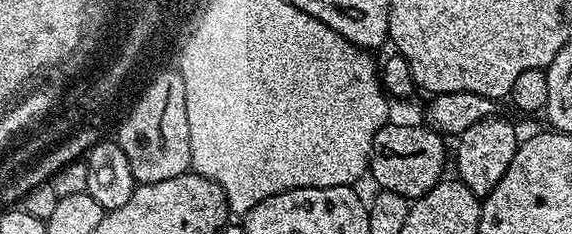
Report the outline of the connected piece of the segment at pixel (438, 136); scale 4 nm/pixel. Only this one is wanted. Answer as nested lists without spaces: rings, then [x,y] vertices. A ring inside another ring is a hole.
[[[386,122],[375,134],[371,154],[369,155],[368,175],[378,189],[394,192],[412,202],[417,200],[427,190],[441,183],[445,172],[445,143],[446,137],[440,132],[434,132],[424,123],[393,124]]]

